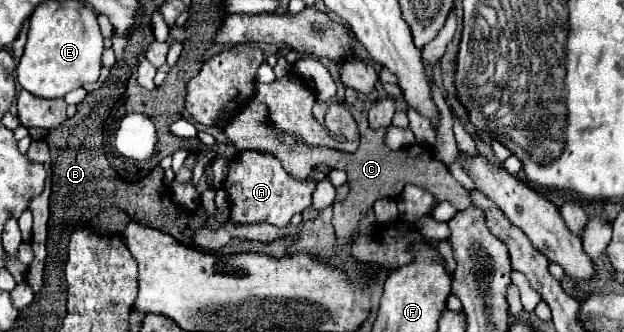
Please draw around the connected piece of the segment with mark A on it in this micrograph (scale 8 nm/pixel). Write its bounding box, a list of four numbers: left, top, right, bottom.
[223,151,315,227]

